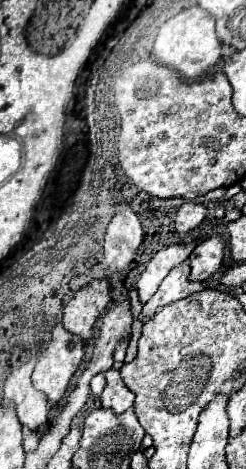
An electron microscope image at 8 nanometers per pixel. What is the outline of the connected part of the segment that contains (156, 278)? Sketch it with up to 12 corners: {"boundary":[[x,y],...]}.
{"boundary":[[197,241],[171,245],[153,255],[137,283],[141,303],[165,275],[195,249]]}

